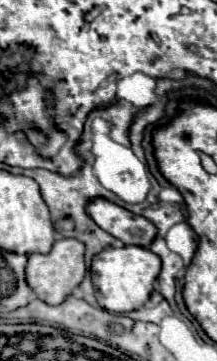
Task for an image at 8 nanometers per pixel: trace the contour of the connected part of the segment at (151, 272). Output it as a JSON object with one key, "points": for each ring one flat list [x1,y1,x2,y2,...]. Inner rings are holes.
{"points":[[123,246,123,248,105,248,99,252,91,264,91,280,95,286,95,298,101,308,125,314,145,306,153,292,153,284,161,272,161,260,147,248]]}

